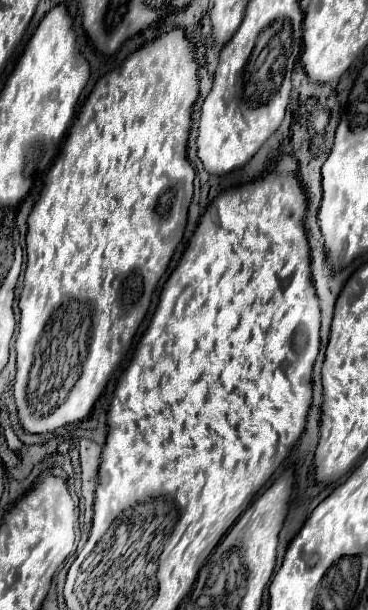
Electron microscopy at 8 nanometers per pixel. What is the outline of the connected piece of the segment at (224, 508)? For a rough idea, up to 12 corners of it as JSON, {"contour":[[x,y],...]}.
{"contour":[[293,156],[211,202],[117,380],[81,562],[176,490],[199,560],[299,440]]}

